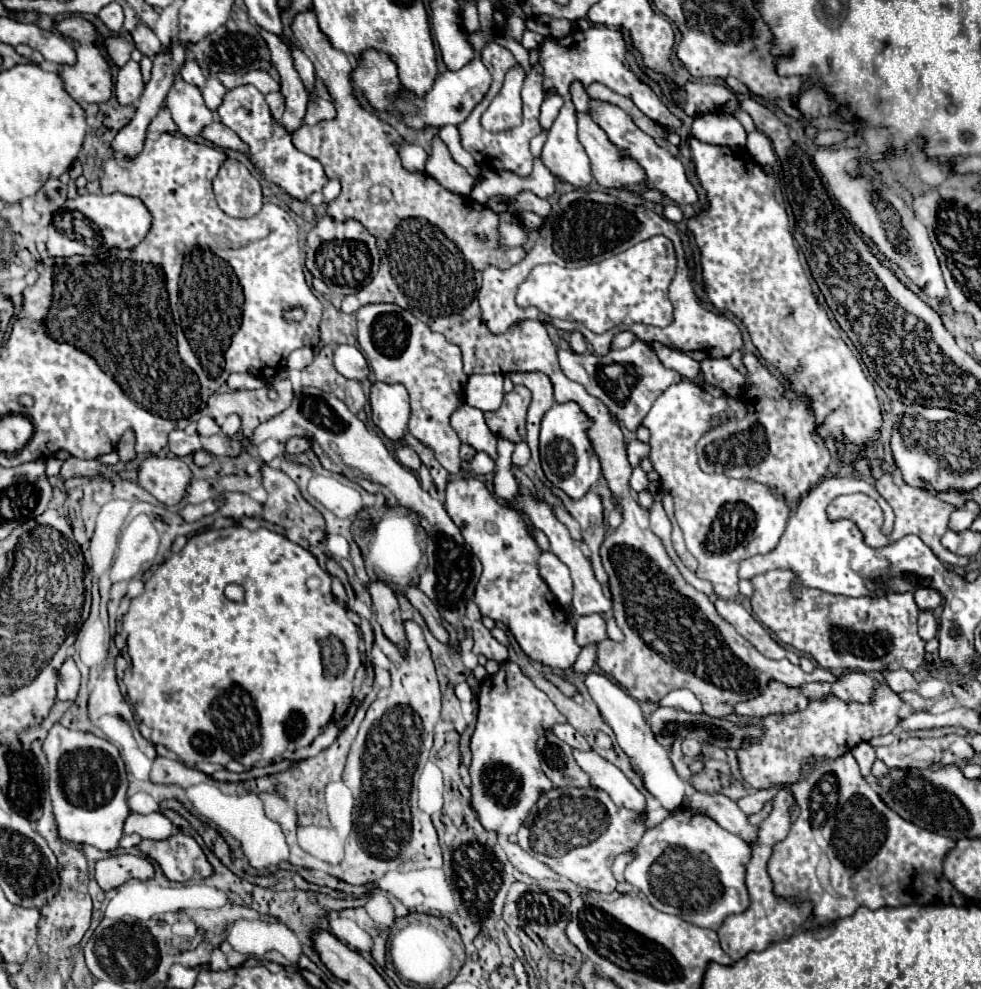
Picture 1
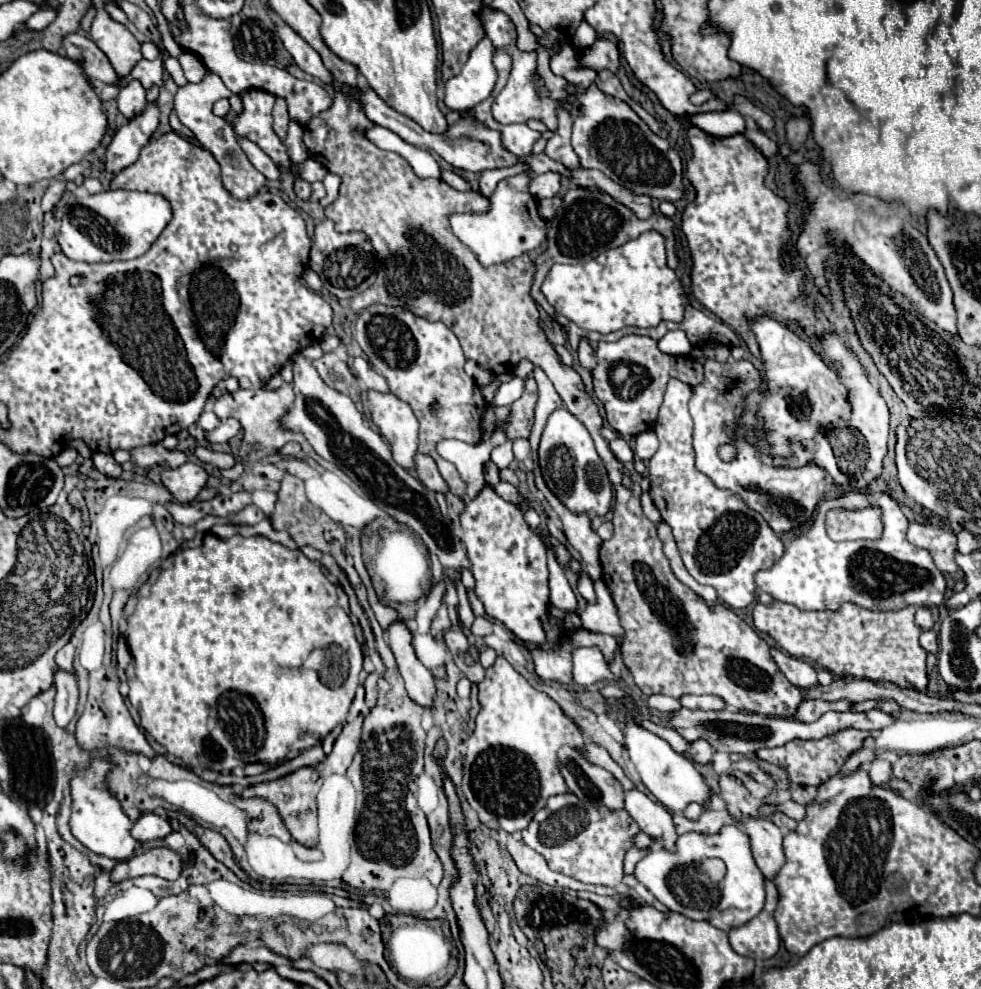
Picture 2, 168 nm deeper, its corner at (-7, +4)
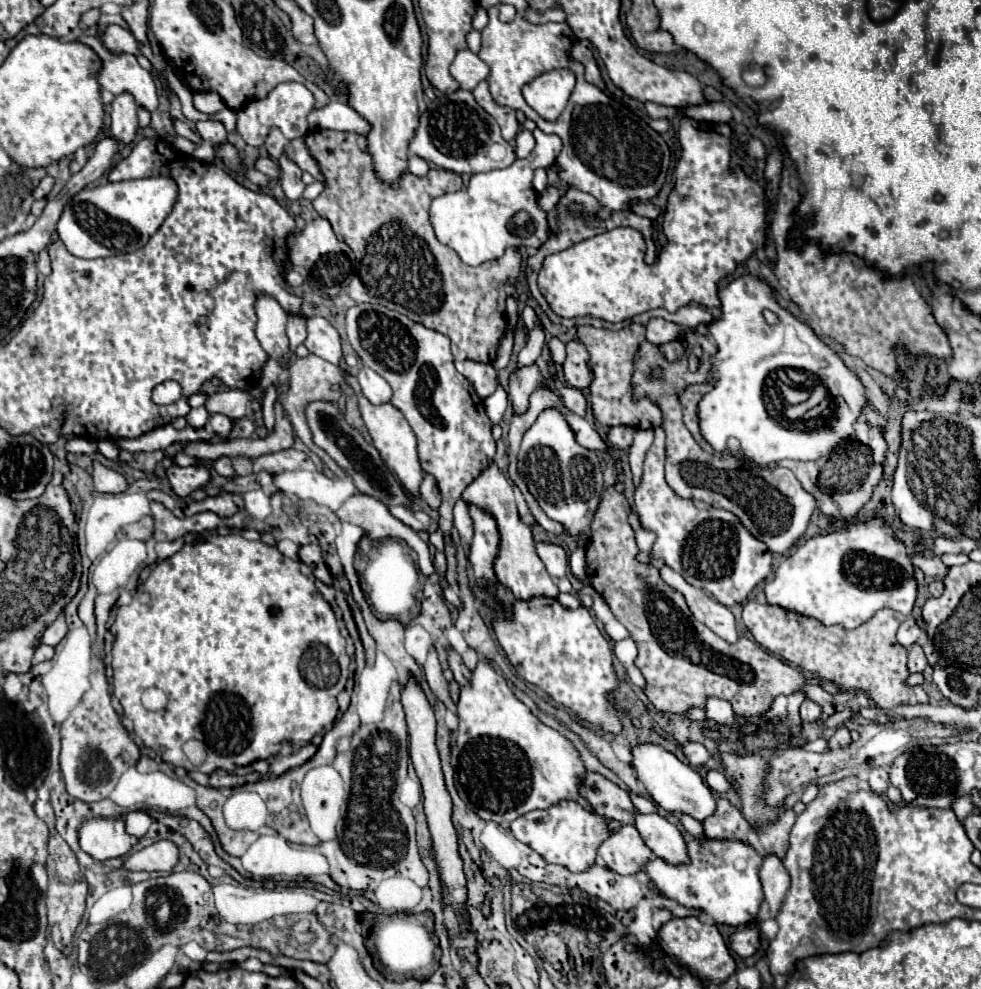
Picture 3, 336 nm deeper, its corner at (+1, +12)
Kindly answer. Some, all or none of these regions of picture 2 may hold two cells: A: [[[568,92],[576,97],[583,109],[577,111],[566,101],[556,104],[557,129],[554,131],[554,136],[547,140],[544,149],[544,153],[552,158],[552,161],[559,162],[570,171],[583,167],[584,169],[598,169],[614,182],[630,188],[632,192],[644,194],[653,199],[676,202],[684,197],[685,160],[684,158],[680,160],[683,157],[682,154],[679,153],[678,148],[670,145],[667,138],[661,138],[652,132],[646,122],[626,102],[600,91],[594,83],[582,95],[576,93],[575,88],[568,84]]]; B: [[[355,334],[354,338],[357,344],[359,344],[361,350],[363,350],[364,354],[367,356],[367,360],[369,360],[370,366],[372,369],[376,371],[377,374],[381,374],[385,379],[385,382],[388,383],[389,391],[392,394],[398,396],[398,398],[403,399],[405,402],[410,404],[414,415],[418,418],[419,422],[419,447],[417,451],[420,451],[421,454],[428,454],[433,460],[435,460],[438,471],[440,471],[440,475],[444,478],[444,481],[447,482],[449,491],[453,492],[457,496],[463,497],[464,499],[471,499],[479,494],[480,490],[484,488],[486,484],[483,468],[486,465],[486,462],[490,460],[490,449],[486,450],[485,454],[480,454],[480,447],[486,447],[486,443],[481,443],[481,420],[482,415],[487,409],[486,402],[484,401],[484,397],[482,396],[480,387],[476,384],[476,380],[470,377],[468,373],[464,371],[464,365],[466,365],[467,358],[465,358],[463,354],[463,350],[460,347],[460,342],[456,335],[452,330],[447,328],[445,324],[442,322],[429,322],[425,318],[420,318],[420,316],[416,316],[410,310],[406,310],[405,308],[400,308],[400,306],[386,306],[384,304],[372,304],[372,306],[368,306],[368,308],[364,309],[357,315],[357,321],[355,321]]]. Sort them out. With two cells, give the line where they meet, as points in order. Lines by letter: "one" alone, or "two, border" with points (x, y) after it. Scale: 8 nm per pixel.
A: two, border (563, 102), (563, 105), (572, 116), (573, 123), (570, 142), (582, 167)
B: two, border (478, 444), (445, 438), (435, 446), (437, 453), (456, 468), (464, 482), (464, 497)

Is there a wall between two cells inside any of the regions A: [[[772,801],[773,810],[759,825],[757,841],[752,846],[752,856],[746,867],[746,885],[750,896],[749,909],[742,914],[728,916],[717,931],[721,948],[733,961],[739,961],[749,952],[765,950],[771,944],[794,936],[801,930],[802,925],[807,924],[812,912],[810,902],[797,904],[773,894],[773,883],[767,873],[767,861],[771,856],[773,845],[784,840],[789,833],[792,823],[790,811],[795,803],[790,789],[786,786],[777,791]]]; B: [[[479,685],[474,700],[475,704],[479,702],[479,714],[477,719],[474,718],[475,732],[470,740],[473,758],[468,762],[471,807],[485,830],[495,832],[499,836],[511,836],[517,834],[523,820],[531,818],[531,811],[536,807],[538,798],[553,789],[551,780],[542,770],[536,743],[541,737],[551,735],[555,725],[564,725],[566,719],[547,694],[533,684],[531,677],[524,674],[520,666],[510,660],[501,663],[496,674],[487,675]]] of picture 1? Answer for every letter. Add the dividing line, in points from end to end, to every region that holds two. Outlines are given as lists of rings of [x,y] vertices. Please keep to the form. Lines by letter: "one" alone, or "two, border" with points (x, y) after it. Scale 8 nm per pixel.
A: one
B: one

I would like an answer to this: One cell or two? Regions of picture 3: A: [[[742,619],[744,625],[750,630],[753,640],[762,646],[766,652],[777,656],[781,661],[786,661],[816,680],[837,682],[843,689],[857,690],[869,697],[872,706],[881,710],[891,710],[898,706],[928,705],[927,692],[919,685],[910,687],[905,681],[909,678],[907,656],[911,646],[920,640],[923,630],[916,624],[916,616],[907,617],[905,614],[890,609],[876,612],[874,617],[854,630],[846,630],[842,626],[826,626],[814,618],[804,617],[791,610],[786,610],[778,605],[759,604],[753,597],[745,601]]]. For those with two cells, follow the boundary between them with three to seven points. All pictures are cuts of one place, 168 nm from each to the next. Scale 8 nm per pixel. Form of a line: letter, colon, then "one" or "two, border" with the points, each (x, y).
A: two, border (907, 617), (896, 630), (896, 640), (908, 651)

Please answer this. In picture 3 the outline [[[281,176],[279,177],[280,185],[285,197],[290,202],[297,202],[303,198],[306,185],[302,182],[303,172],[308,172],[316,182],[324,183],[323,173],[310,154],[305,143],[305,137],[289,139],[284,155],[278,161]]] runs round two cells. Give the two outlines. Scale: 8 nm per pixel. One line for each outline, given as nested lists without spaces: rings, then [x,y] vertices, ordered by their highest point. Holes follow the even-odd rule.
[[[305,137],[289,139],[285,153],[289,160],[292,160],[303,172],[312,175],[316,182],[324,183],[323,173],[316,159],[310,154],[310,149],[305,143]]]
[[[286,153],[281,156],[278,163],[281,171],[278,180],[285,197],[290,202],[297,202],[298,199],[303,198],[304,189],[306,189],[306,185],[302,182],[303,170],[289,160]]]

